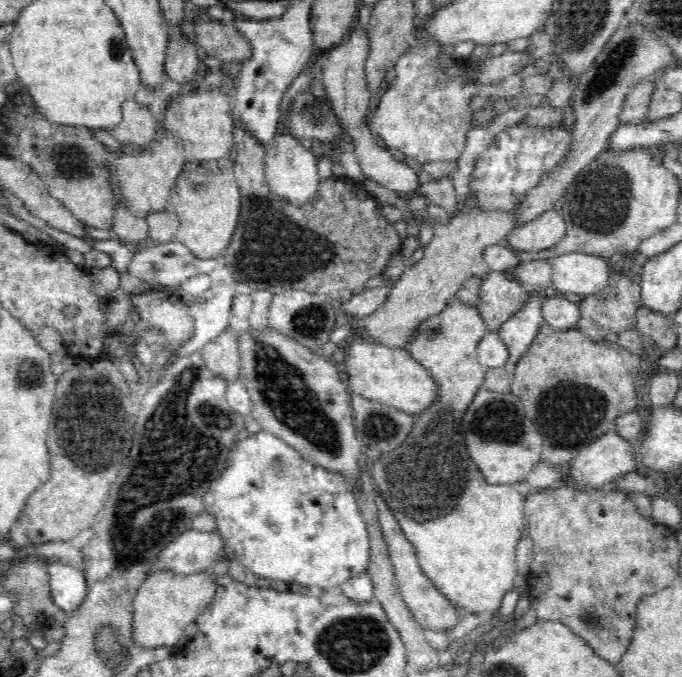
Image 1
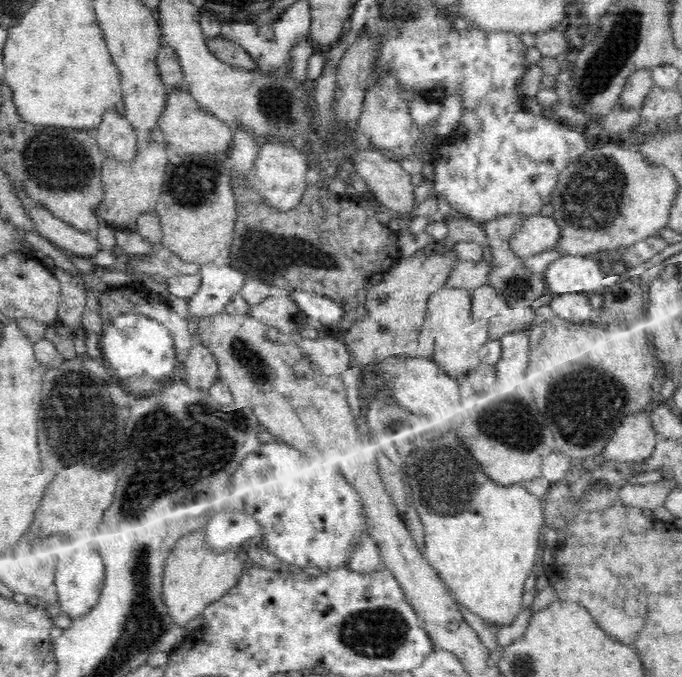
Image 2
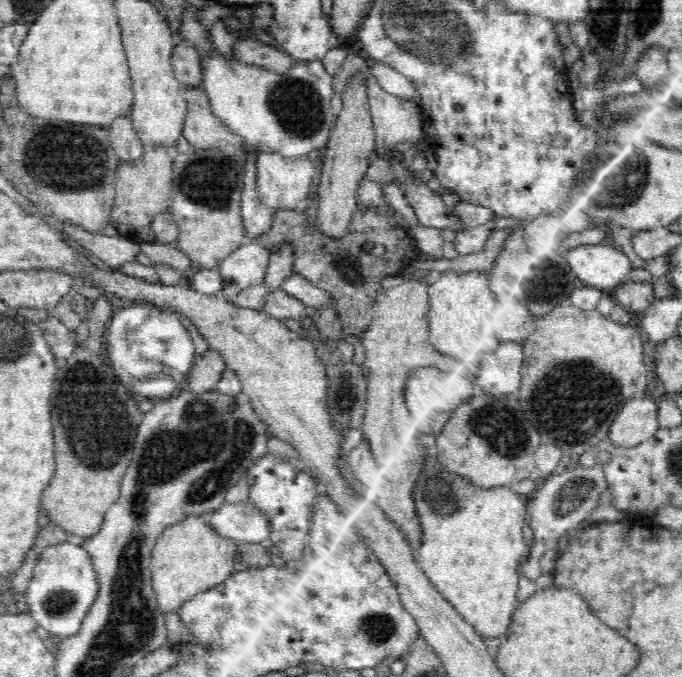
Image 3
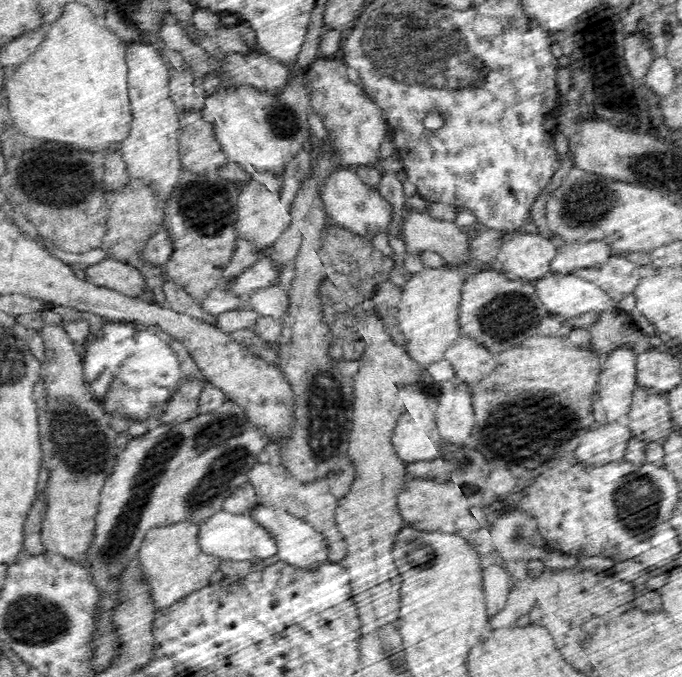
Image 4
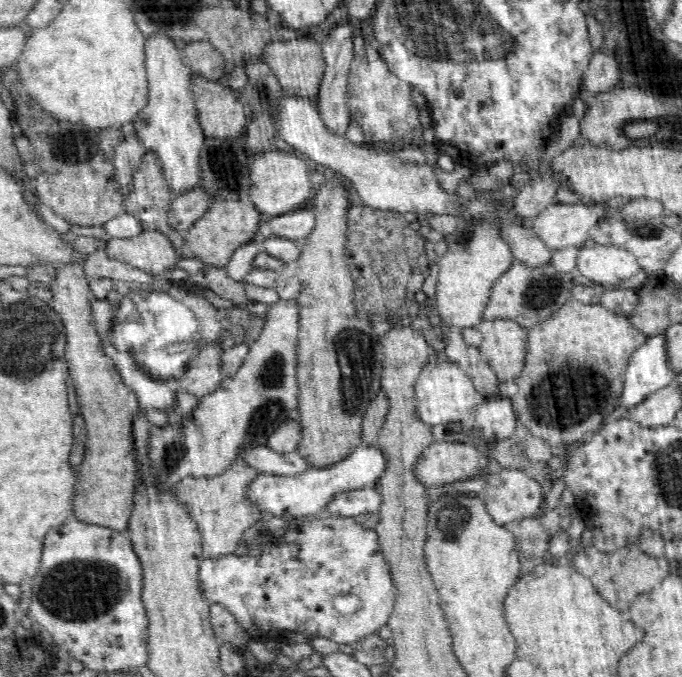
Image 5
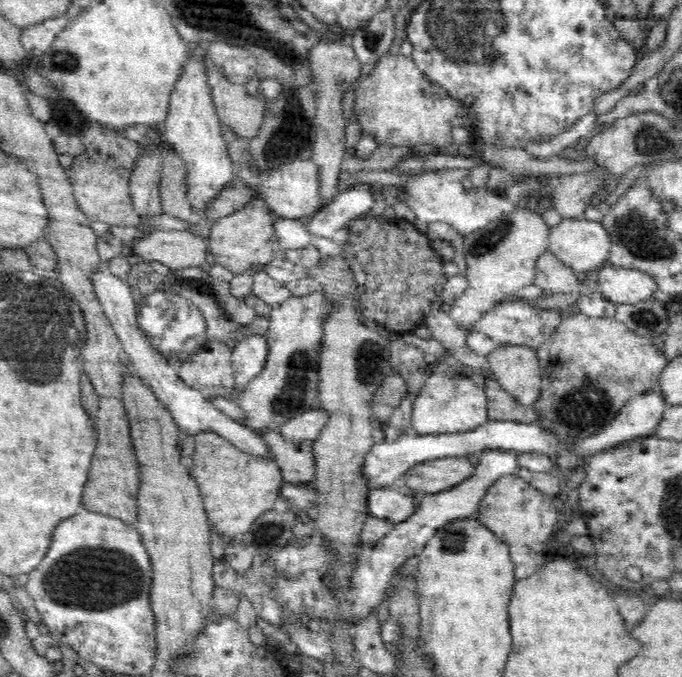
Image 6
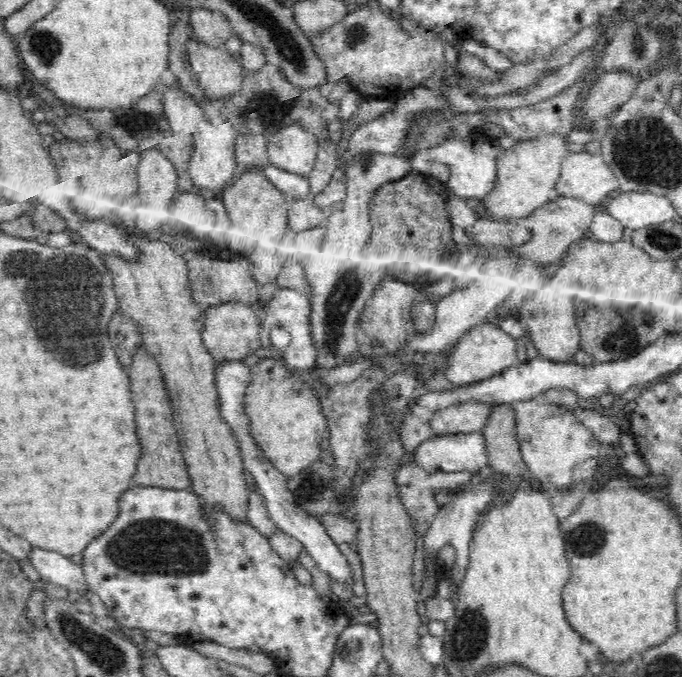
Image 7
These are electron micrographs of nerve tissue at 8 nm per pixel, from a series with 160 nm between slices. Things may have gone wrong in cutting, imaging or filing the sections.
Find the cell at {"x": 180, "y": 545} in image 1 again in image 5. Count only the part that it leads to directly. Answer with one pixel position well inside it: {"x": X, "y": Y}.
{"x": 303, "y": 496}

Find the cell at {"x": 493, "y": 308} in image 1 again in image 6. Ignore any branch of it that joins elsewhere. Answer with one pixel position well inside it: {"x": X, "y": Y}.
{"x": 517, "y": 370}

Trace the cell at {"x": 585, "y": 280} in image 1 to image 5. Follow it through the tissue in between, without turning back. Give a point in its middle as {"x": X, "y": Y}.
{"x": 604, "y": 264}

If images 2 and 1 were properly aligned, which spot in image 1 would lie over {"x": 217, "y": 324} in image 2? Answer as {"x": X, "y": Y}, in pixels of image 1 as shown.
{"x": 231, "y": 319}

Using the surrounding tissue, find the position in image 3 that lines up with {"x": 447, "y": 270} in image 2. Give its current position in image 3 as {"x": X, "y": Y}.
{"x": 457, "y": 270}

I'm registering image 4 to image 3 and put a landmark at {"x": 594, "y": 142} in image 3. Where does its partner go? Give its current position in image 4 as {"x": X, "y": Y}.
{"x": 570, "y": 166}

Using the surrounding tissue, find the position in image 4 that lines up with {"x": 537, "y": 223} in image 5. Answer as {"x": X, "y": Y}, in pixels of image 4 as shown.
{"x": 506, "y": 250}

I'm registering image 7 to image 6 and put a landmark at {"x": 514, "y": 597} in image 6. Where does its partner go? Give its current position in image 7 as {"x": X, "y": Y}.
{"x": 562, "y": 538}

